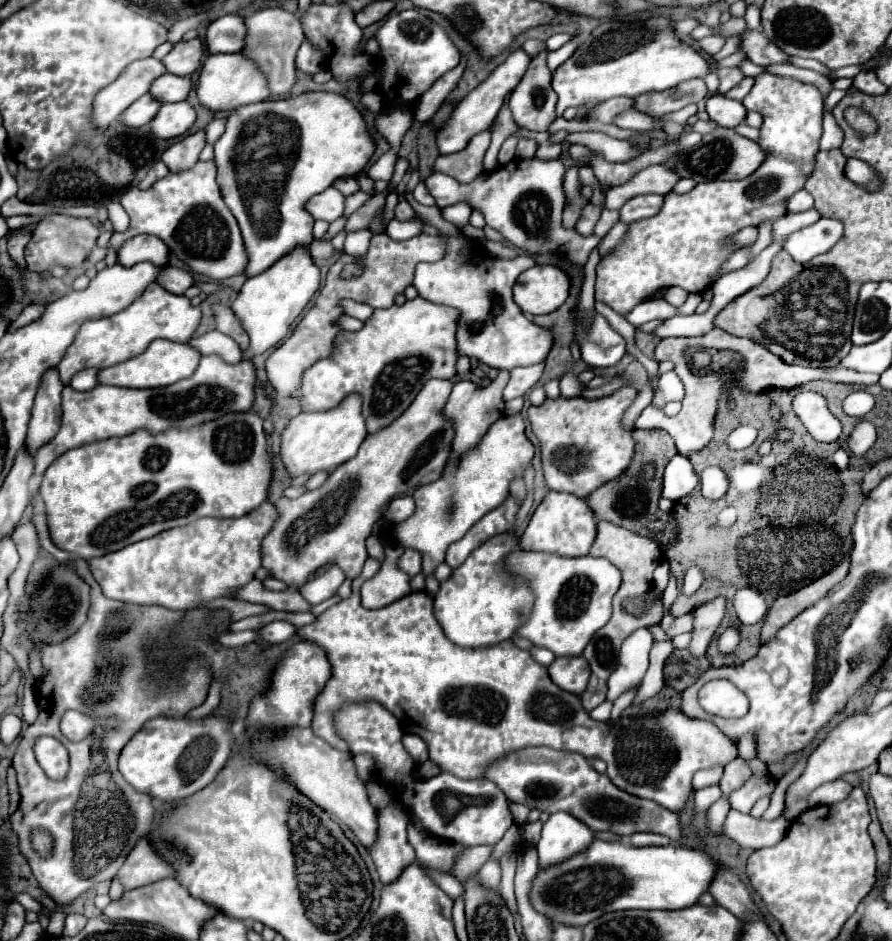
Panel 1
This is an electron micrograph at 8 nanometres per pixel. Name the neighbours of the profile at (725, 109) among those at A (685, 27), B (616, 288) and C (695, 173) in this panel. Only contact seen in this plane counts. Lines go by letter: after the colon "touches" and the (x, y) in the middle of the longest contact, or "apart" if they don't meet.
A: apart
B: touches (743, 105)
C: touches (725, 127)

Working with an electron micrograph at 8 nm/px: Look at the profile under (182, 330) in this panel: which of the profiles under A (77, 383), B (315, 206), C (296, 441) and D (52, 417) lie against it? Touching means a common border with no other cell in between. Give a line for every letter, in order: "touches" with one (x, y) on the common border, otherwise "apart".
A: touches (82, 369)
B: apart
C: apart
D: touches (59, 378)

